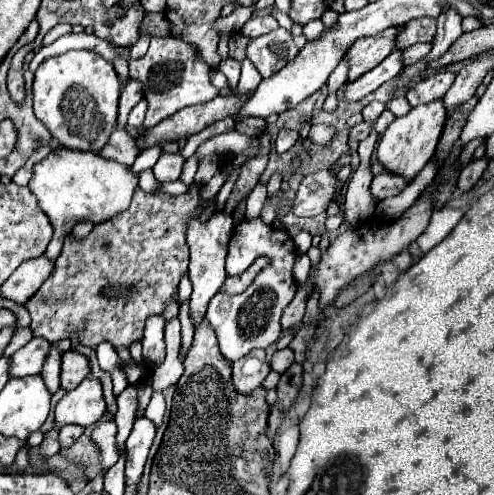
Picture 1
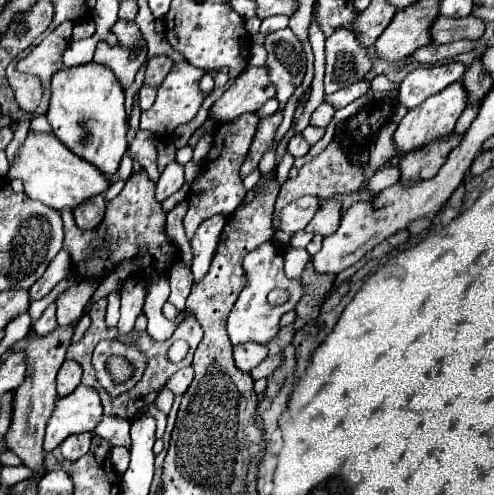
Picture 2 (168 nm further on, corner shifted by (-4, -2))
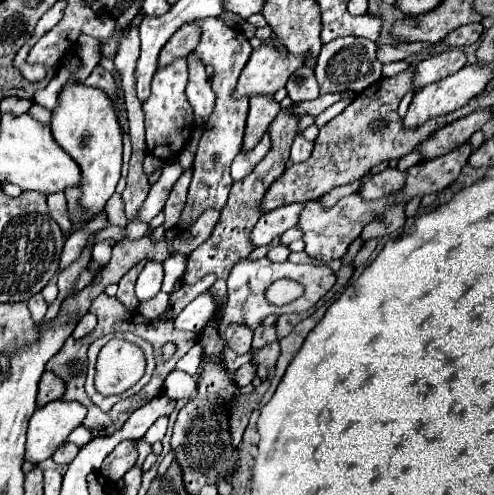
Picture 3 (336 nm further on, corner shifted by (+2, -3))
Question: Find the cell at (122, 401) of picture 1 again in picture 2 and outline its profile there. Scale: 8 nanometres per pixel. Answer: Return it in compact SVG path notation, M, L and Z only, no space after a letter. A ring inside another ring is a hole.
M114 448L112 450L112 466L116 470L116 474L124 474L128 470L128 460L130 460L130 450L126 448Z

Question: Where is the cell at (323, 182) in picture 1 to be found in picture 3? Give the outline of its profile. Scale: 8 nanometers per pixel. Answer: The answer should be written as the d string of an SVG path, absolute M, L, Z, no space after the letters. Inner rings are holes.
M288 203L286 207L278 207L274 211L268 211L260 217L260 221L254 225L252 231L252 243L256 247L272 243L276 237L280 237L290 227L298 225L300 213L304 209L304 203Z

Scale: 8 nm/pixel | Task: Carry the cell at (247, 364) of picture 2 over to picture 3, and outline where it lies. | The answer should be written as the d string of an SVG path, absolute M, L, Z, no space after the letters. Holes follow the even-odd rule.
M226 327L224 341L234 353L246 355L252 347L252 331L248 331L248 327Z

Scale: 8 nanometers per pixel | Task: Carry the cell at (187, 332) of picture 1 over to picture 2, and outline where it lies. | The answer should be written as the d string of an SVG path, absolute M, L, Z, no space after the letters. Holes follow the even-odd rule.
M214 216L214 218L206 220L190 240L192 254L194 254L194 258L192 258L192 274L194 274L196 282L202 278L202 274L208 272L208 266L210 266L212 254L216 250L216 244L218 244L224 222L226 222L226 216Z

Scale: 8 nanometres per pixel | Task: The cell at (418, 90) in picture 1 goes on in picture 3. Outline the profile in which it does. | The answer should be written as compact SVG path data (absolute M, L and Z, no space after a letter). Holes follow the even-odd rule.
M448 49L444 53L432 55L420 61L412 75L412 91L424 89L428 83L438 83L440 79L460 71L466 65L466 55L460 49Z

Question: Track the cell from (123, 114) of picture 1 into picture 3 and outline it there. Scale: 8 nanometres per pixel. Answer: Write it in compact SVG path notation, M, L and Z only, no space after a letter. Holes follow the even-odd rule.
M196 23L182 25L162 47L158 55L158 69L174 63L174 59L178 57L186 57L196 47L198 39L200 39L200 27Z

